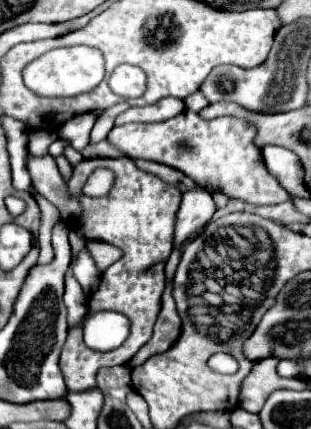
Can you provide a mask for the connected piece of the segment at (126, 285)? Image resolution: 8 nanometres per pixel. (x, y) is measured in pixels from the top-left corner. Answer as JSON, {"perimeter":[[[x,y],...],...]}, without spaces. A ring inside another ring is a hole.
{"perimeter":[[[129,157],[121,159],[83,159],[73,167],[73,175],[67,183],[69,191],[81,197],[83,217],[79,219],[79,229],[87,239],[107,241],[123,251],[123,257],[103,271],[101,285],[89,299],[89,311],[113,309],[123,313],[131,321],[129,339],[113,349],[111,353],[99,353],[85,345],[82,336],[83,321],[69,329],[64,343],[59,364],[69,391],[87,391],[97,387],[97,371],[103,367],[117,367],[131,361],[131,357],[149,341],[151,327],[157,319],[161,307],[161,293],[165,287],[165,263],[173,249],[173,231],[175,231],[175,215],[179,211],[182,193],[161,181],[159,177],[146,173],[135,167]],[[107,167],[115,174],[115,183],[107,197],[89,197],[83,195],[82,189],[87,177],[99,169]],[[131,169],[131,171],[119,171]]]}

